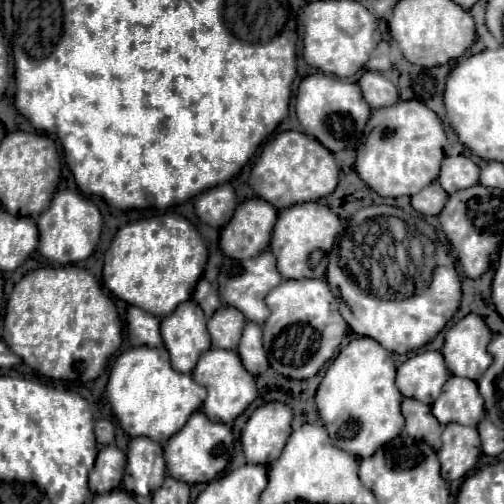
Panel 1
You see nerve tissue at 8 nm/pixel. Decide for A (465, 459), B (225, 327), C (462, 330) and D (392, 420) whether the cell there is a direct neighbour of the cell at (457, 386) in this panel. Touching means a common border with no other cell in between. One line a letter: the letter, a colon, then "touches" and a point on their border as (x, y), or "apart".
A: touches (460, 424)
B: apart
C: touches (465, 377)
D: apart

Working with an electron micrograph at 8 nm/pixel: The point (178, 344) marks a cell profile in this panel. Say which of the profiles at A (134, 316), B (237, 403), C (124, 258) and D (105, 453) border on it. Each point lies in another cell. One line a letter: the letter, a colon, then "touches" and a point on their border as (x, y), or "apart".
A: touches (160, 332)
B: touches (198, 359)
C: touches (175, 308)
D: apart

